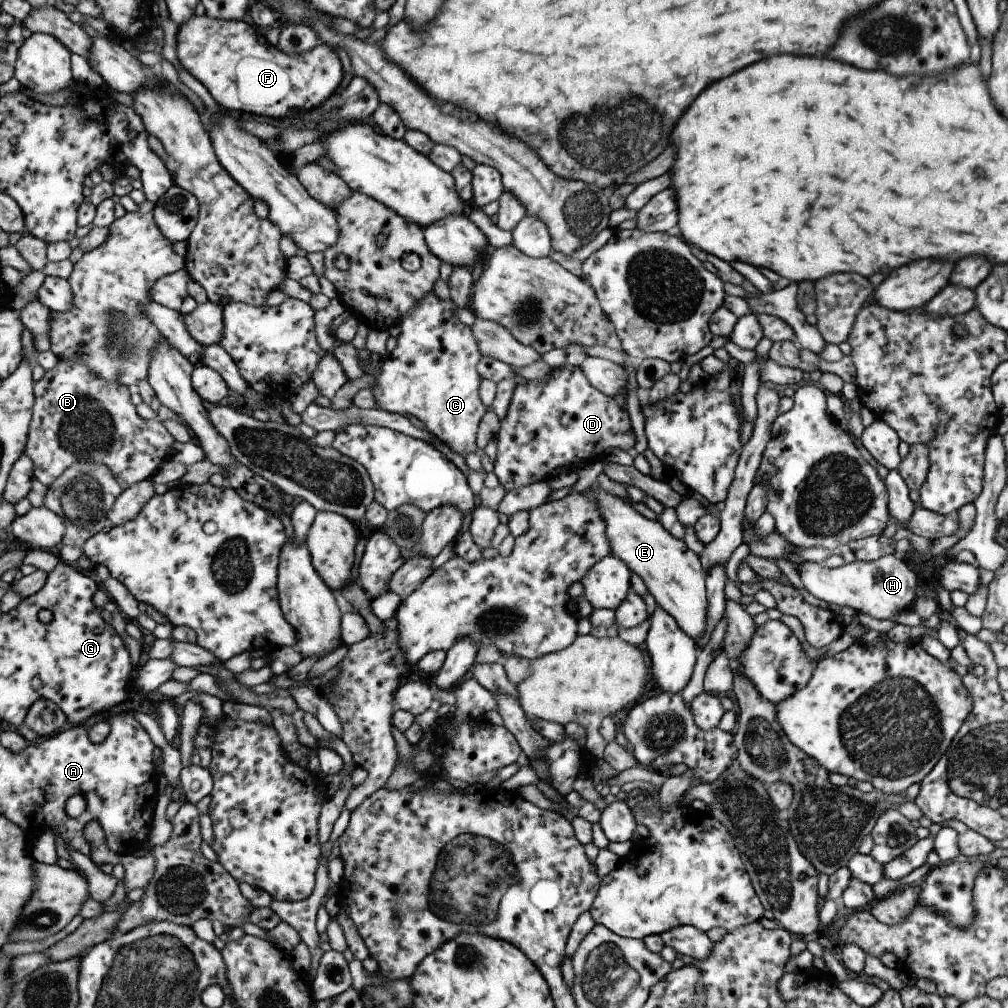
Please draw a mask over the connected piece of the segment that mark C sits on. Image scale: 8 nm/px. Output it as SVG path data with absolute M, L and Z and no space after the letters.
M430 290L420 302L407 314L404 314L396 333L398 344L382 361L381 372L377 376L378 384L373 389L377 409L400 416L414 416L430 430L436 438L452 451L466 459L470 452L478 452L476 444L479 424L486 414L486 408L480 400L479 389L483 381L476 366L481 360L478 342L472 328L465 326L454 316L457 307L452 300L440 300Z

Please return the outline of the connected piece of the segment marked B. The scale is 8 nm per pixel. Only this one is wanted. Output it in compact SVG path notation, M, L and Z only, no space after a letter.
M58 360L58 364L46 370L44 376L35 382L33 387L35 404L28 441L24 453L31 458L34 479L47 487L52 486L64 474L65 470L76 462L96 462L100 466L108 466L113 478L120 484L120 488L128 489L138 482L151 480L152 474L158 467L169 461L168 450L175 439L158 420L144 420L138 416L134 404L131 402L132 390L120 386L118 382L108 382L100 378L94 370L90 370L84 362L70 362Z

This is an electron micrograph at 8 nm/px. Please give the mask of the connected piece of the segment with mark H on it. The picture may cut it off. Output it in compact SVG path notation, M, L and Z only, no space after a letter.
M886 555L874 562L854 562L828 568L816 562L802 562L795 568L804 588L814 597L840 607L849 607L876 620L887 620L910 609L916 600L919 576L902 559Z

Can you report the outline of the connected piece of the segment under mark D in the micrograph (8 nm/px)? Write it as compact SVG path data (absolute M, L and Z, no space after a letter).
M565 363L551 369L552 372L544 380L524 379L520 386L516 386L506 418L500 420L502 426L495 436L498 452L493 461L492 472L506 492L542 481L550 474L557 474L558 469L577 472L580 466L586 466L590 462L603 462L606 452L612 448L634 454L636 438L627 408L616 404L612 397L590 386L588 378L584 376L584 372L578 370L578 366Z

